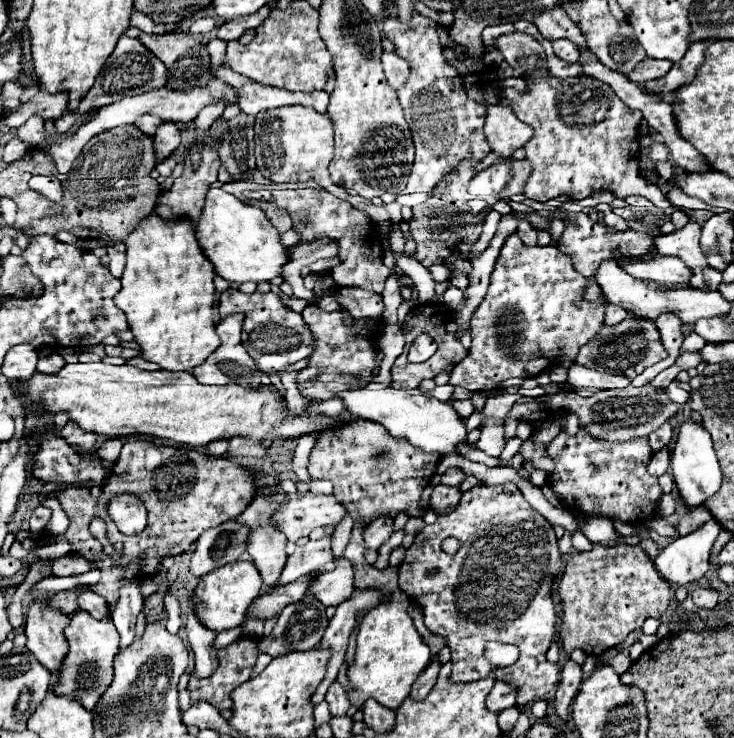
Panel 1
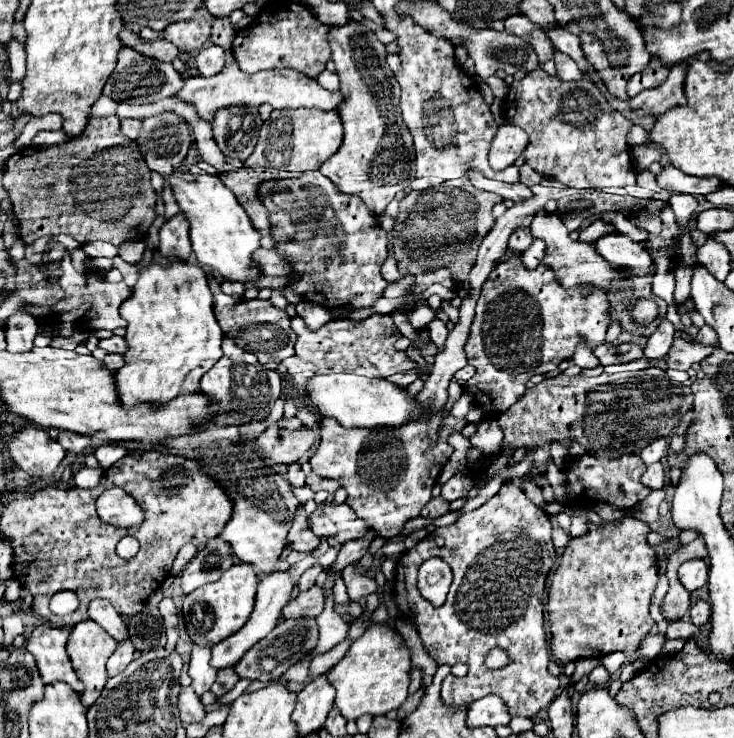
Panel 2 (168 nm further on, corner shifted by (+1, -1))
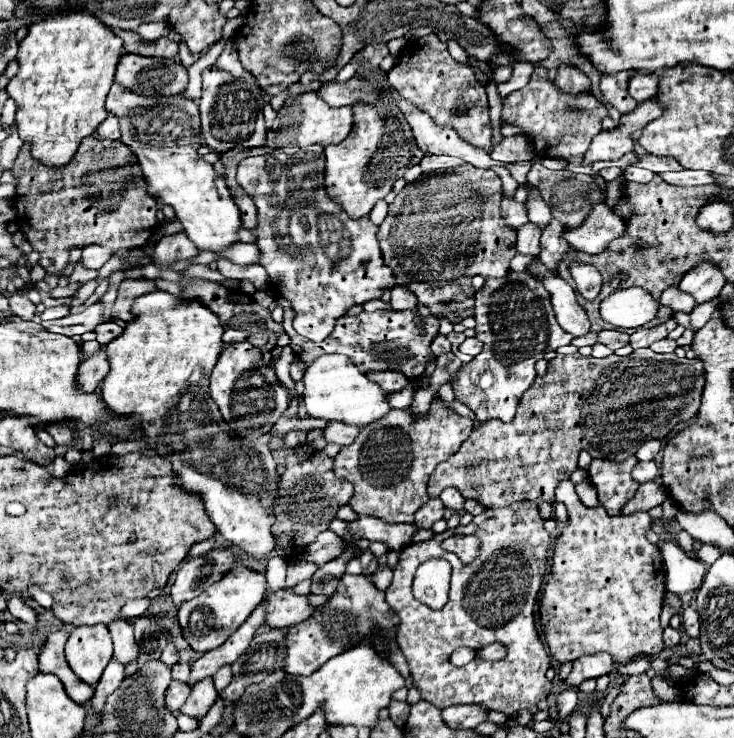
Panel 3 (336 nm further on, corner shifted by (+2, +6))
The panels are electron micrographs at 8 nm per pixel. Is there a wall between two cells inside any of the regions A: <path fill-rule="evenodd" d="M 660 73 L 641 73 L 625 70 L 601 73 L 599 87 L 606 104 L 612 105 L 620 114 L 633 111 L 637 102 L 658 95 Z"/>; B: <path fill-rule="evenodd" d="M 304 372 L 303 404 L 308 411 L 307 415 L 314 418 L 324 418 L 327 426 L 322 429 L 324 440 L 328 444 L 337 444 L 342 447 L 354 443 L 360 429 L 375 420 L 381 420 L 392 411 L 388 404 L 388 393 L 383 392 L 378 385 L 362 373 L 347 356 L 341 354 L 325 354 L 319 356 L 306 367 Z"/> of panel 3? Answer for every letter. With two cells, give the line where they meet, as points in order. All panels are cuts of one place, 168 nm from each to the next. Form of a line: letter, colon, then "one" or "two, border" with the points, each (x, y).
A: two, border (633, 71), (628, 80), (627, 92), (637, 101)
B: two, border (328, 421), (336, 420), (349, 425), (356, 425), (360, 428)

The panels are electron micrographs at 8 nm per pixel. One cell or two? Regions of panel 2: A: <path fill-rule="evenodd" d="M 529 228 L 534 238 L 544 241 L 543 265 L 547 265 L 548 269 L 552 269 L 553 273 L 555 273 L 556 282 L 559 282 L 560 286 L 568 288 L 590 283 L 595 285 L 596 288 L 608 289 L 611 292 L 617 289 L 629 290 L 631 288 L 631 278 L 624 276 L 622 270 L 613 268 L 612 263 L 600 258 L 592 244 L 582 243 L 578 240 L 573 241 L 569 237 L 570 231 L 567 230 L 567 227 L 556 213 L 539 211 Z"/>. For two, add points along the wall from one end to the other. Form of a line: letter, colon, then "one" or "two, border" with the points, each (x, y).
A: one

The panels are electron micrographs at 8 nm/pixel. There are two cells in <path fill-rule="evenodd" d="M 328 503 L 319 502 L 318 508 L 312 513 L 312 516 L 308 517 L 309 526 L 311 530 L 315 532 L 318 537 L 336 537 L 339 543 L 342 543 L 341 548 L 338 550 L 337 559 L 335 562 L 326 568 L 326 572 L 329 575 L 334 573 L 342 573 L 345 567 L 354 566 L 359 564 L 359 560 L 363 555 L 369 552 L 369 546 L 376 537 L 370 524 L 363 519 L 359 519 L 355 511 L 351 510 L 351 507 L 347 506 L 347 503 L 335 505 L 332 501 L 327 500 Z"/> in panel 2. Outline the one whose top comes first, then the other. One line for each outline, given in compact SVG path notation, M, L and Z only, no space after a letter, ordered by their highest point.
M332 501L319 502L318 508L308 517L309 526L318 537L336 537L339 543L366 538L372 532L370 524L359 519L347 503L335 505Z
M372 531L369 532L366 538L343 543L341 548L338 550L339 553L337 555L337 559L335 559L335 562L331 566L326 568L326 572L329 573L329 575L333 575L334 573L342 573L345 567L359 564L361 557L369 552L369 546L375 537L376 534Z

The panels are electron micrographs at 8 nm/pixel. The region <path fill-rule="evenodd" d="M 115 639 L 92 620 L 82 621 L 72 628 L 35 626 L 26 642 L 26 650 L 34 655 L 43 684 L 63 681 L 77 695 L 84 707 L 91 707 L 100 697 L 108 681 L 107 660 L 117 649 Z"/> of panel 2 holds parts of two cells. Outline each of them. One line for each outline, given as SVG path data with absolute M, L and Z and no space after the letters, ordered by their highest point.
M82 621L82 623L70 628L66 651L69 655L69 660L71 660L73 670L77 674L78 679L81 680L85 686L85 691L80 696L81 703L83 703L84 707L91 707L104 690L105 683L108 681L106 670L107 660L117 649L117 644L115 639L113 639L103 627L95 623L95 621Z
M50 625L35 626L26 642L26 650L34 655L43 684L63 681L77 695L85 691L83 682L73 670L66 651L70 628L54 628Z

